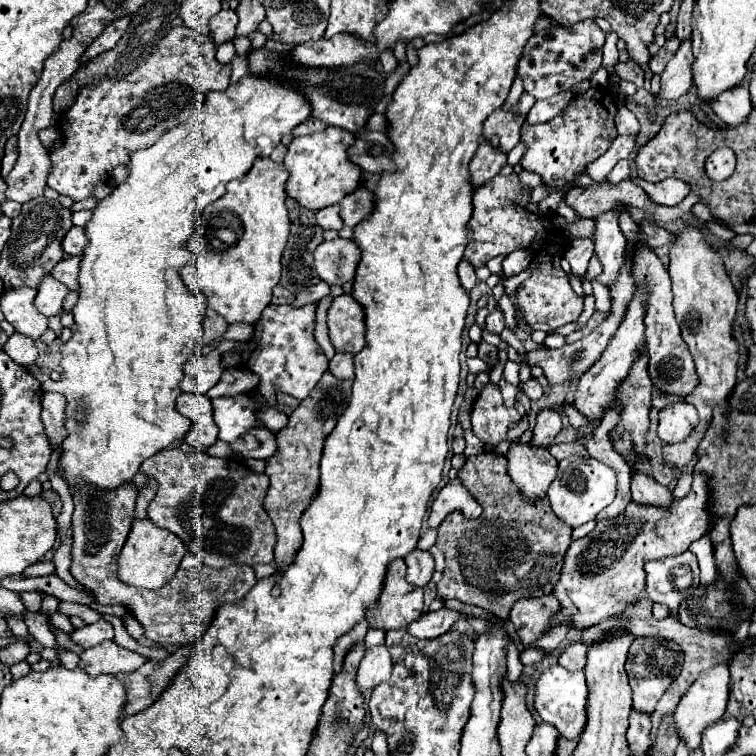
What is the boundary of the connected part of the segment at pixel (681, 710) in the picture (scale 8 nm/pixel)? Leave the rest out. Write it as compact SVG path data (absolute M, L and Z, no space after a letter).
M727 664L723 666L713 666L689 686L689 690L681 696L681 700L675 706L673 712L673 724L675 724L675 734L679 738L679 744L683 744L687 750L695 750L701 746L701 732L717 722L727 706L727 696L729 696L729 670Z

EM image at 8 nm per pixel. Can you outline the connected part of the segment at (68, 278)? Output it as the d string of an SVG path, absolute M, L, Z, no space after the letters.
M71 256L71 258L63 258L57 268L53 268L51 276L59 282L63 282L69 290L79 290L79 282L77 282L77 276L79 276L79 260L81 256Z

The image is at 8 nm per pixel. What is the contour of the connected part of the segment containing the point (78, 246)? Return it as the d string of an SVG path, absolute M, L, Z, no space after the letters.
M73 226L63 238L63 250L67 254L81 254L85 244L87 244L87 234L85 234L85 228L81 226Z

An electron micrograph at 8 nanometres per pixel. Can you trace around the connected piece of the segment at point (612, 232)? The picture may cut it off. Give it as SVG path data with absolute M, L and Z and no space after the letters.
M605 212L597 216L595 220L595 254L599 256L603 264L601 276L597 276L597 282L607 286L611 290L611 284L619 278L623 268L623 256L625 256L625 236L621 236L621 228L617 224L615 212Z

